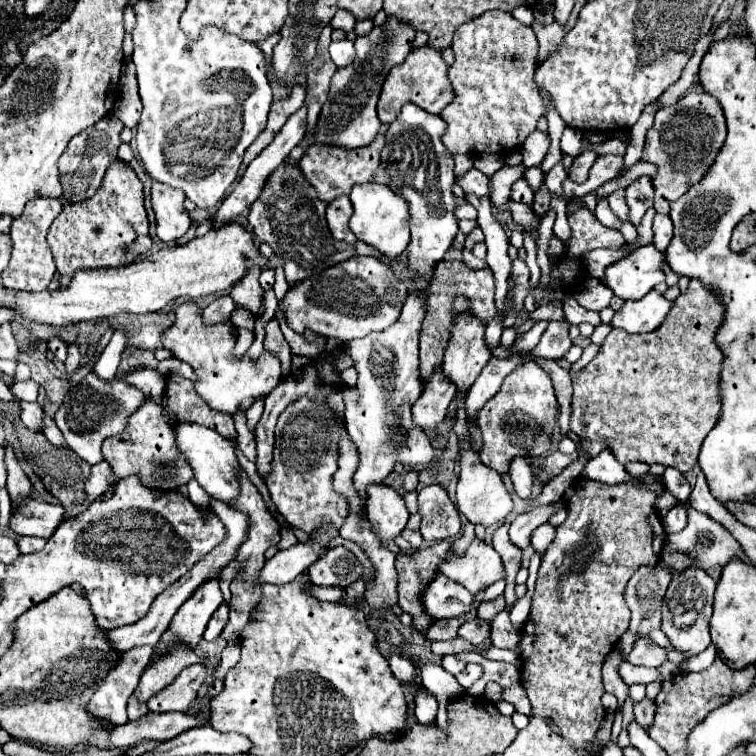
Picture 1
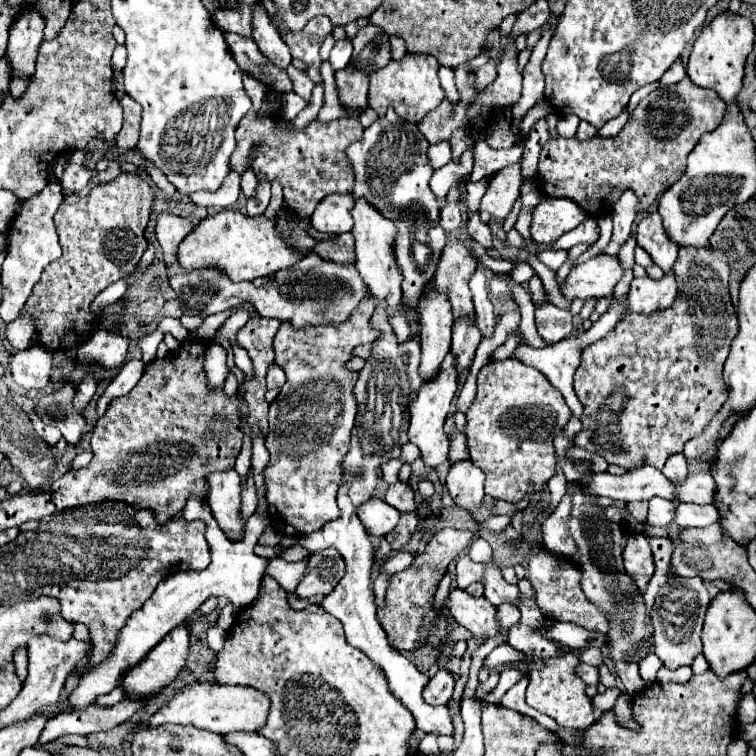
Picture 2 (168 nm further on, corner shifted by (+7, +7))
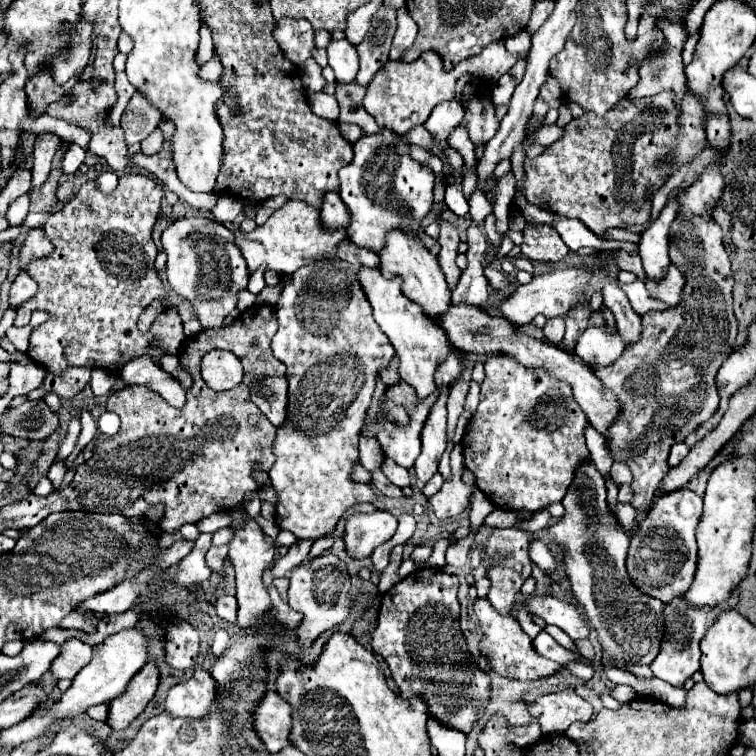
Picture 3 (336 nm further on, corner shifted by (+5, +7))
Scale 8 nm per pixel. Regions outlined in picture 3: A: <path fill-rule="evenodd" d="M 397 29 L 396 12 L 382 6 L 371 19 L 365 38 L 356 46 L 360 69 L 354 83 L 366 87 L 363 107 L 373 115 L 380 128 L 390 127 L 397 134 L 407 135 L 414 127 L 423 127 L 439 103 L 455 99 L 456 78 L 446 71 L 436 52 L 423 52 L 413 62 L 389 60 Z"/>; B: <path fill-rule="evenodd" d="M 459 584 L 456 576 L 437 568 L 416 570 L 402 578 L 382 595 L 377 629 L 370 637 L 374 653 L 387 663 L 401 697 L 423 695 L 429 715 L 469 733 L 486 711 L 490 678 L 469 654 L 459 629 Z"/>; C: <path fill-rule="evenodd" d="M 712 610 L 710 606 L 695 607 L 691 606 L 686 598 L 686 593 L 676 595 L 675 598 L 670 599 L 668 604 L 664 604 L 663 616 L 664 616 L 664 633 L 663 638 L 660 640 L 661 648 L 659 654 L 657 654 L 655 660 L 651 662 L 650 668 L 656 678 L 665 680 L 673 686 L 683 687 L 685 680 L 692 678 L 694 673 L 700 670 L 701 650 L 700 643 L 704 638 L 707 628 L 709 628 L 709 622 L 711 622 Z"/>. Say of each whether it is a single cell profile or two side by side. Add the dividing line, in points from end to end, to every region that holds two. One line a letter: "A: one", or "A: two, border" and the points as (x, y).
A: two, border (389, 60), (372, 76), (370, 82), (365, 86)
B: one
C: one

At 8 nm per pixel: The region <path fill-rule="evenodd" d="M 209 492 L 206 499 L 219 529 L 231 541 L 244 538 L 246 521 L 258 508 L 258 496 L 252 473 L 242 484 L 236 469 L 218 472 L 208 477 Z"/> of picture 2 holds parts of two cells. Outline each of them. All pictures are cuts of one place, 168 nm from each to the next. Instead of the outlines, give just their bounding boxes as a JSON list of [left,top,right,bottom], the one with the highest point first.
[[206,469,246,541],[241,473,258,521]]

